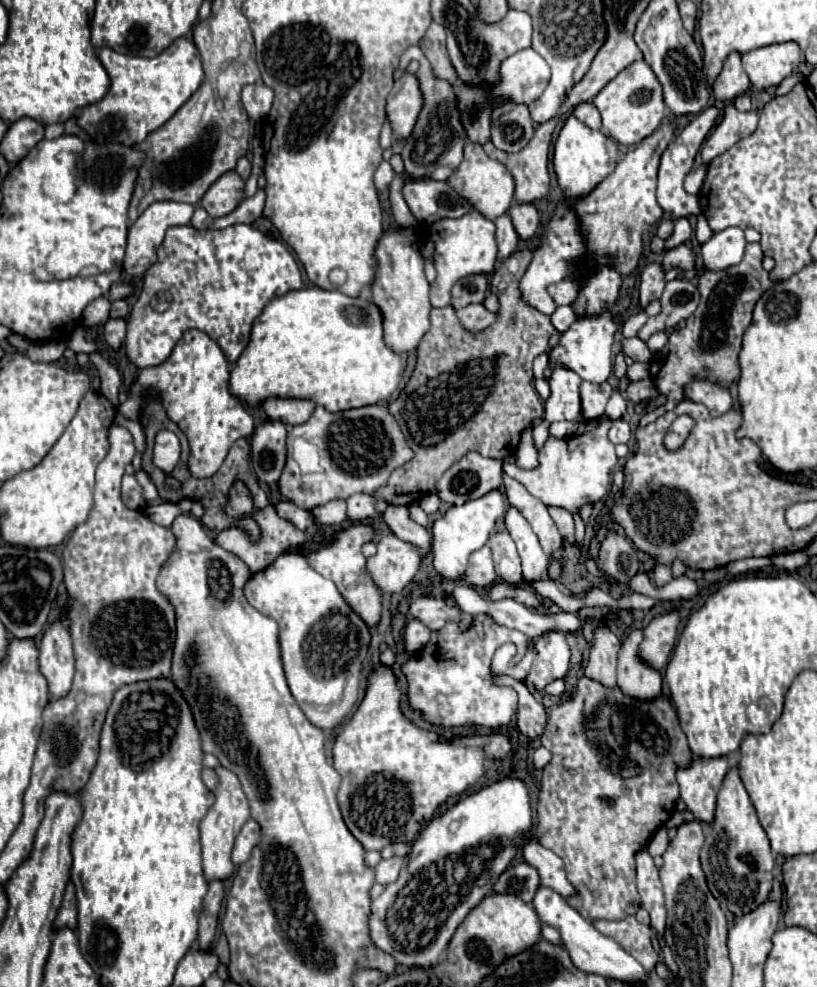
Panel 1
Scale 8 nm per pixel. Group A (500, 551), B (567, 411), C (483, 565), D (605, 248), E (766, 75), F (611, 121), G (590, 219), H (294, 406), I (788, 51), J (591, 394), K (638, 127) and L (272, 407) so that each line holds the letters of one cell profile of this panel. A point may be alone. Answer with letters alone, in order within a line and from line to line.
A
B
C
D G
E I
F K
H L
J

